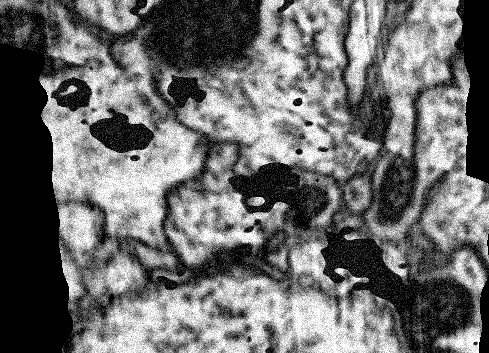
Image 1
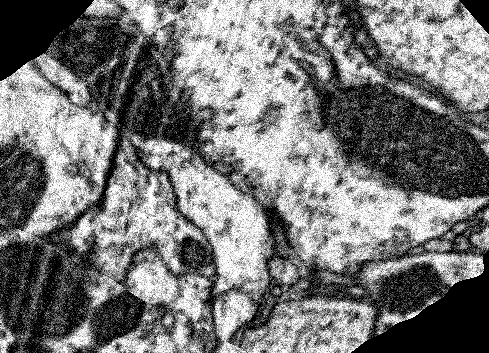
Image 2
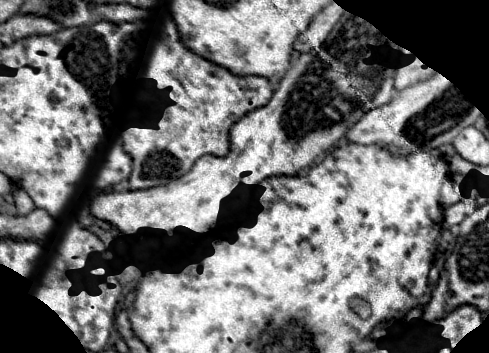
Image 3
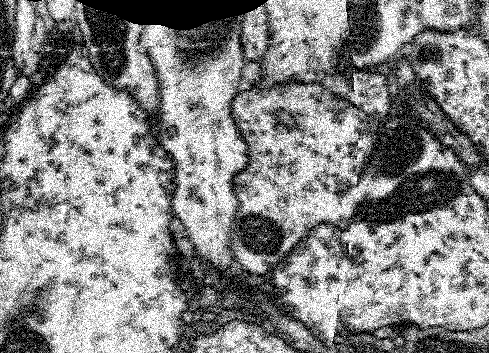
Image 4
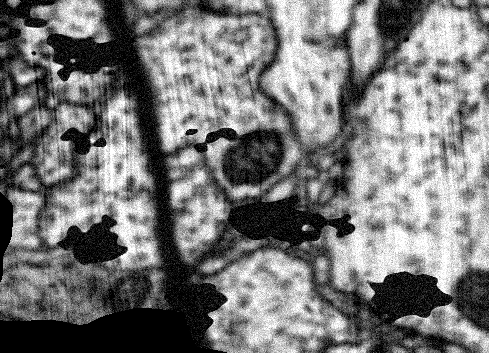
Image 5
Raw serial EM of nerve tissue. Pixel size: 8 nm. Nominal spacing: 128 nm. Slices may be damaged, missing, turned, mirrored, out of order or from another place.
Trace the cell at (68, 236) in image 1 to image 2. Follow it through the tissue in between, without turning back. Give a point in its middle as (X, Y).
(61, 77)

